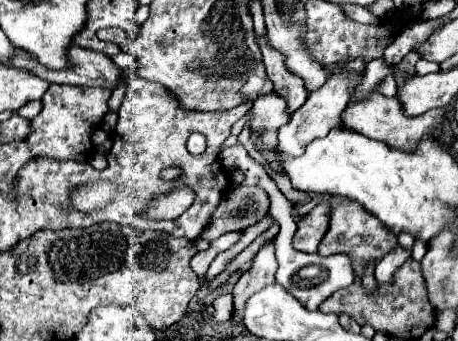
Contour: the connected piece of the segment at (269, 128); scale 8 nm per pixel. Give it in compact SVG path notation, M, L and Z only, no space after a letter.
M268 93L254 101L254 107L250 109L250 125L254 135L262 135L264 149L276 147L276 131L280 125L288 123L290 115L286 113L286 101L276 95Z

